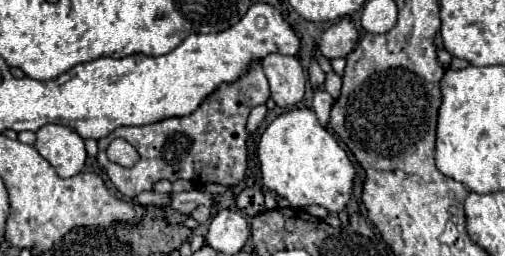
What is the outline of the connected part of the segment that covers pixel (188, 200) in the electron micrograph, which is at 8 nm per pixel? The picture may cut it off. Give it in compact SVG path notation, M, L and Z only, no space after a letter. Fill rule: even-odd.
M193 189L193 191L183 191L183 193L173 193L173 201L171 207L181 211L181 213L191 213L195 207L199 205L207 205L213 207L215 205L215 195L201 191L201 189Z

